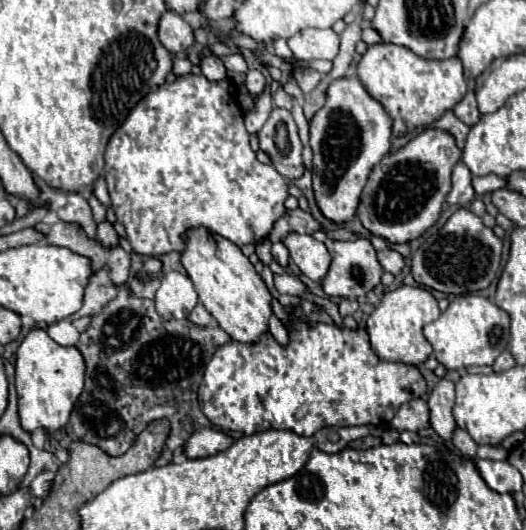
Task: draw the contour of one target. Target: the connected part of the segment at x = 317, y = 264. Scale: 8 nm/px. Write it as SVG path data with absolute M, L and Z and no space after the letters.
M291 233L281 243L289 249L291 259L295 261L295 265L301 269L303 275L307 275L313 281L323 279L323 275L331 265L331 255L321 241L313 239L311 235Z

